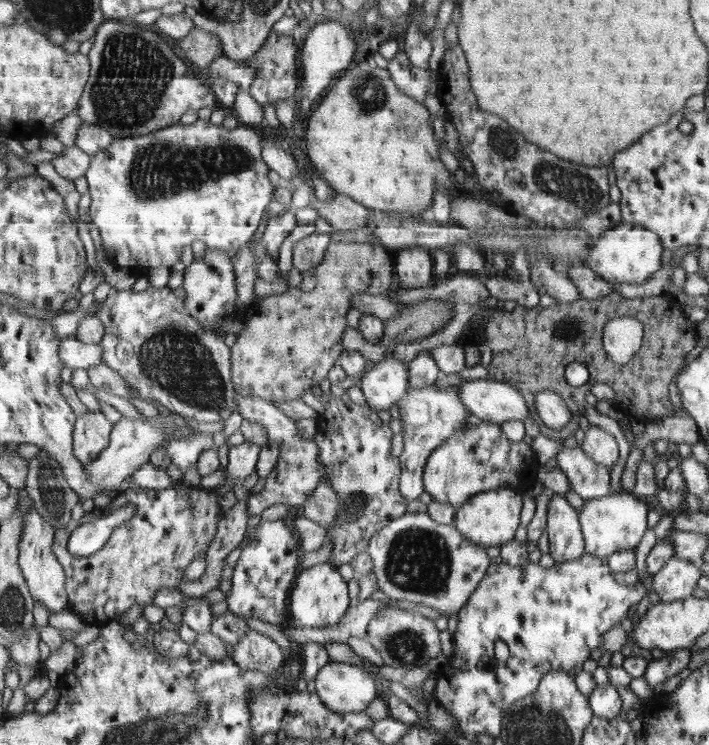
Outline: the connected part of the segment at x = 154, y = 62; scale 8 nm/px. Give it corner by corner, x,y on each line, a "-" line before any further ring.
107,20
98,28
86,55
91,72
77,114
83,122
96,124
116,139
146,136
181,122
186,112
218,104
211,84
152,26

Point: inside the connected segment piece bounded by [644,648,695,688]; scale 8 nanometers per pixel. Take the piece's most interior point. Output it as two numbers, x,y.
660,670

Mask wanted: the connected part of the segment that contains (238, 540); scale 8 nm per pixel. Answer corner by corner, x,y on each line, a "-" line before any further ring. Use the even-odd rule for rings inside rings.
248,499
239,501
231,510
224,510
224,517
219,523
218,534
206,552
205,572
193,586
183,586
181,590
188,597
200,597
213,592
223,578
223,568
227,566
227,558
235,548
239,548
248,531
249,522

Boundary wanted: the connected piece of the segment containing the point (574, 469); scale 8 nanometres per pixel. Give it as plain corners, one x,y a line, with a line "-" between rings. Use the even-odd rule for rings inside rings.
562,445
556,454
556,462
570,478
572,490
583,500
602,499
611,494
610,469
595,462
581,446
569,448

